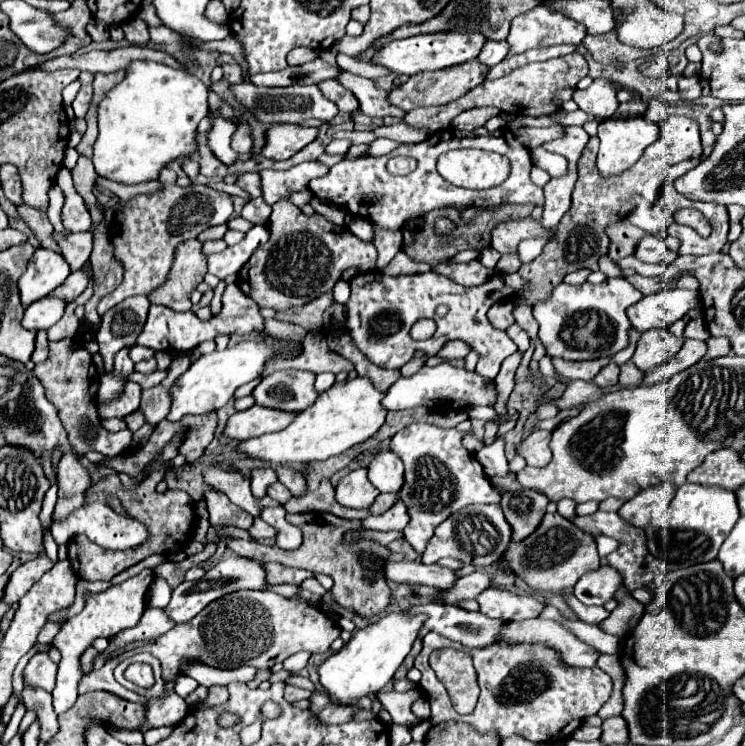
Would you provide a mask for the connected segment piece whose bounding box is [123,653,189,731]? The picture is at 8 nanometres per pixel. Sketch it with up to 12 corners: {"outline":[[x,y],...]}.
{"outline":[[139,653],[123,663],[149,663],[155,685],[141,695],[151,699],[145,729],[185,719],[189,707],[175,693],[165,693],[159,659]]}

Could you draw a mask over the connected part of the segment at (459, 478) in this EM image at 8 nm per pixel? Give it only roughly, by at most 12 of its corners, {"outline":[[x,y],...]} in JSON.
{"outline":[[411,423],[391,439],[405,465],[407,543],[473,503],[499,503],[463,433]]}

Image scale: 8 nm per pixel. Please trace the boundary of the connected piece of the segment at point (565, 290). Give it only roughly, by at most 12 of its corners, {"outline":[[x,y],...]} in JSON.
{"outline":[[625,277],[555,287],[533,305],[549,357],[589,361],[629,345]]}

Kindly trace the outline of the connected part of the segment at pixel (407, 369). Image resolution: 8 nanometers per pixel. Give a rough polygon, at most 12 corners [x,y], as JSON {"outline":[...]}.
{"outline":[[427,355],[413,357],[403,367],[403,375],[415,375],[427,359]]}

